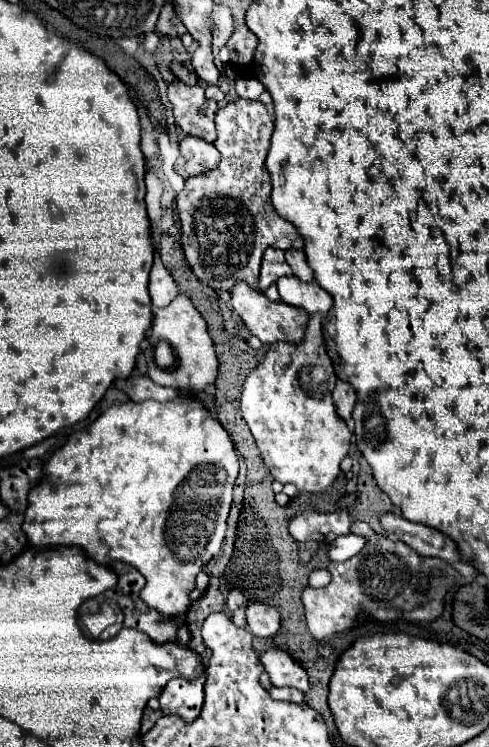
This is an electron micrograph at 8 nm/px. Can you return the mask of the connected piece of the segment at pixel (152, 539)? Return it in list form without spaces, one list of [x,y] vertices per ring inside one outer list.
[[[182,390],[178,392],[180,392],[178,400],[172,400],[172,402],[132,402],[132,400],[118,402],[110,406],[96,422],[88,424],[84,430],[72,432],[62,448],[56,450],[54,456],[44,465],[44,480],[30,490],[28,510],[22,526],[32,546],[80,546],[98,564],[110,566],[114,560],[122,560],[136,566],[146,578],[146,586],[142,588],[140,598],[150,608],[166,616],[178,616],[186,612],[186,608],[190,606],[190,592],[194,590],[196,574],[202,570],[204,562],[212,560],[220,552],[224,542],[224,532],[226,532],[226,518],[232,504],[232,488],[238,476],[238,454],[234,448],[234,442],[230,440],[230,434],[222,430],[222,424],[216,418],[216,414],[206,410],[204,404],[192,392],[190,394]]]

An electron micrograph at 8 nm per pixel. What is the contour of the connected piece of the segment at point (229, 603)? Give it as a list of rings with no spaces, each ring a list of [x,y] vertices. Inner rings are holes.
[[[232,590],[230,594],[228,594],[228,600],[226,600],[226,610],[230,612],[230,614],[234,614],[238,608],[242,608],[242,606],[246,606],[246,598],[238,592],[238,590]]]

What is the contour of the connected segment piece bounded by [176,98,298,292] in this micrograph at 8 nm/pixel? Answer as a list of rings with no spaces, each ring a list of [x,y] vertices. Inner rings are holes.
[[[236,98],[234,102],[218,110],[216,128],[218,128],[218,138],[214,146],[218,148],[222,162],[218,164],[218,168],[186,180],[184,190],[176,196],[176,212],[180,216],[180,244],[192,272],[206,286],[214,290],[230,292],[230,288],[236,282],[246,282],[250,288],[258,288],[260,260],[264,250],[266,248],[288,250],[292,242],[298,238],[296,228],[288,220],[276,214],[270,200],[272,184],[270,184],[270,174],[266,172],[264,162],[266,162],[268,140],[270,140],[274,122],[262,102]]]

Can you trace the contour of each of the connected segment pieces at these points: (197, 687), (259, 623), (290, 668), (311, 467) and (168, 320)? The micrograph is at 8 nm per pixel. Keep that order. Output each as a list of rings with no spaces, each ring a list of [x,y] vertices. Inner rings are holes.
[[[206,670],[194,678],[172,678],[162,694],[160,694],[160,708],[164,714],[176,714],[182,716],[186,722],[192,722],[204,704],[204,682],[206,682]]]
[[[252,602],[246,606],[246,620],[248,630],[260,638],[274,636],[280,628],[280,612],[274,606],[266,606],[260,602]]]
[[[268,648],[268,650],[260,652],[260,662],[264,664],[274,686],[290,686],[290,688],[308,692],[310,682],[308,682],[306,670],[286,650]]]
[[[310,316],[302,344],[276,342],[246,378],[242,416],[274,480],[294,484],[300,492],[322,492],[340,474],[340,462],[350,448],[350,428],[338,416],[332,400],[336,374],[324,350],[322,316]],[[320,366],[322,370],[314,370]]]
[[[178,294],[166,308],[158,308],[154,312],[154,322],[152,322],[152,328],[144,342],[144,356],[148,362],[148,376],[156,384],[170,386],[170,388],[190,388],[194,394],[202,392],[204,386],[214,384],[216,374],[218,374],[218,360],[214,354],[212,338],[206,330],[206,320],[194,308],[190,298],[186,298],[182,294]],[[160,340],[166,340],[174,350],[176,360],[170,368],[158,368],[154,362],[154,346]]]

